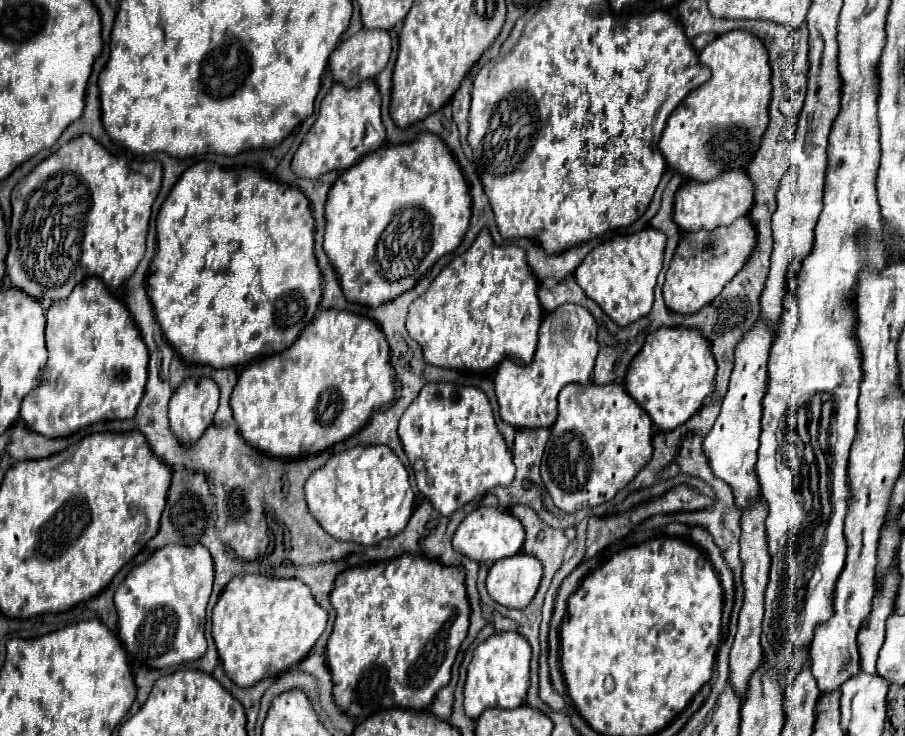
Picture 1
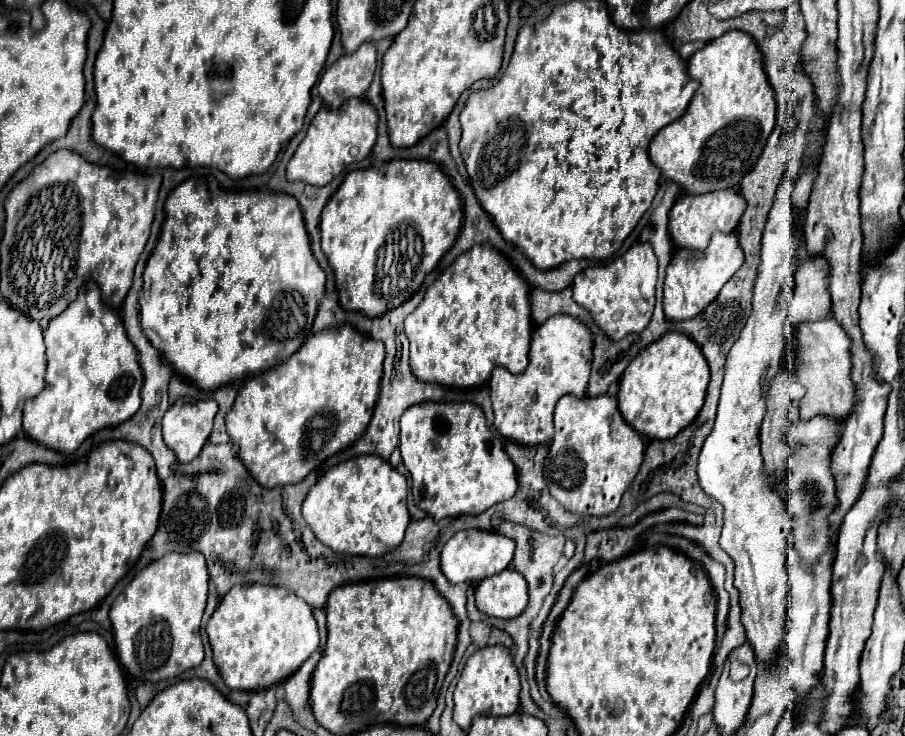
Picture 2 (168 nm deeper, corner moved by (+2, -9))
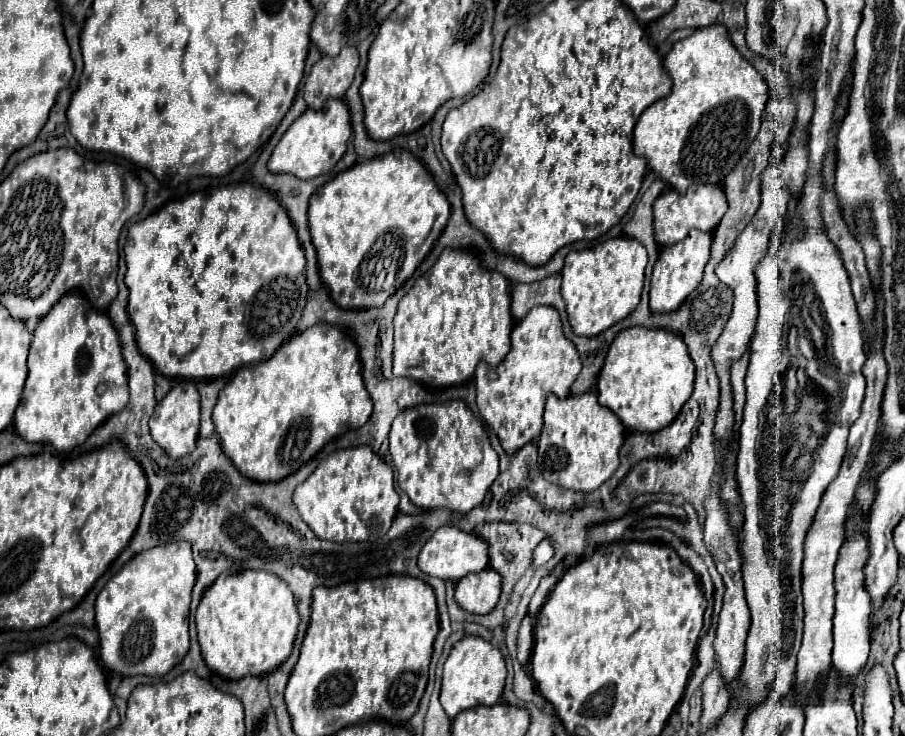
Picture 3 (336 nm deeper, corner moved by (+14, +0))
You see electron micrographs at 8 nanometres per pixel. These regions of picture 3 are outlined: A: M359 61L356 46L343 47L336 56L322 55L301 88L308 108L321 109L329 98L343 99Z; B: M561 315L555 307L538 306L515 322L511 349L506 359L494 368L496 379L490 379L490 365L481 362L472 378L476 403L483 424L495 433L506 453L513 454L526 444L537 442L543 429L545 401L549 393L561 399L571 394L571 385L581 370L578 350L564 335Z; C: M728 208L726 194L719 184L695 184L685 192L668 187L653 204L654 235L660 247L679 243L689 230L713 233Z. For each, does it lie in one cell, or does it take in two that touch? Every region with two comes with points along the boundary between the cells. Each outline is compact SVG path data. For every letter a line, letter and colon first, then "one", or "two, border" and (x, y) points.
A: one
B: one
C: one

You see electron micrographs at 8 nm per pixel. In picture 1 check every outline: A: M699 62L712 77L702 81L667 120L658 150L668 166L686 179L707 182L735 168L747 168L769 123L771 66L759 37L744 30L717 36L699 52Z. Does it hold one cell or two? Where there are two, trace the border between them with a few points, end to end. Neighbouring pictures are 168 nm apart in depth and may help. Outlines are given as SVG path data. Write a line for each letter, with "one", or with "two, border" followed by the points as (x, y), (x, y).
A: one

